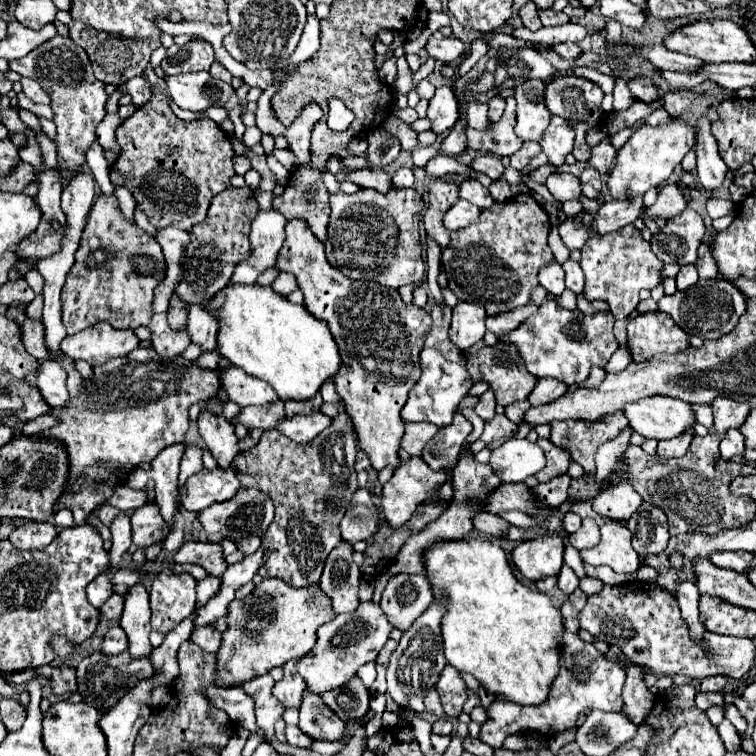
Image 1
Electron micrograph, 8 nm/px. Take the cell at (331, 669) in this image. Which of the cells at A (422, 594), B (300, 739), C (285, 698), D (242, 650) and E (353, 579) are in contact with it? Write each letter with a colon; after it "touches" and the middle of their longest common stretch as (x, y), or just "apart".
A: touches (386, 615)
B: apart
C: touches (300, 674)
D: touches (317, 637)
E: touches (349, 612)

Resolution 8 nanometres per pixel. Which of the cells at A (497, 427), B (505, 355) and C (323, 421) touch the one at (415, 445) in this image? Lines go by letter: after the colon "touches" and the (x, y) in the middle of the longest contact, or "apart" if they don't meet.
A: apart
B: apart
C: apart

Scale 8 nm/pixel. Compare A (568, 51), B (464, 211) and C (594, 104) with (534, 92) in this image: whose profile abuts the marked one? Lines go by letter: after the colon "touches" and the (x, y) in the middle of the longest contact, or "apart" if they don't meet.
A: apart
B: apart
C: touches (545, 103)

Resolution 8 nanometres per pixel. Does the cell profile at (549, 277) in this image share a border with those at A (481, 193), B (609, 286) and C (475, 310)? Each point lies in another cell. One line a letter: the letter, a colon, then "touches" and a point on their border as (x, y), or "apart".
A: apart
B: apart
C: apart

